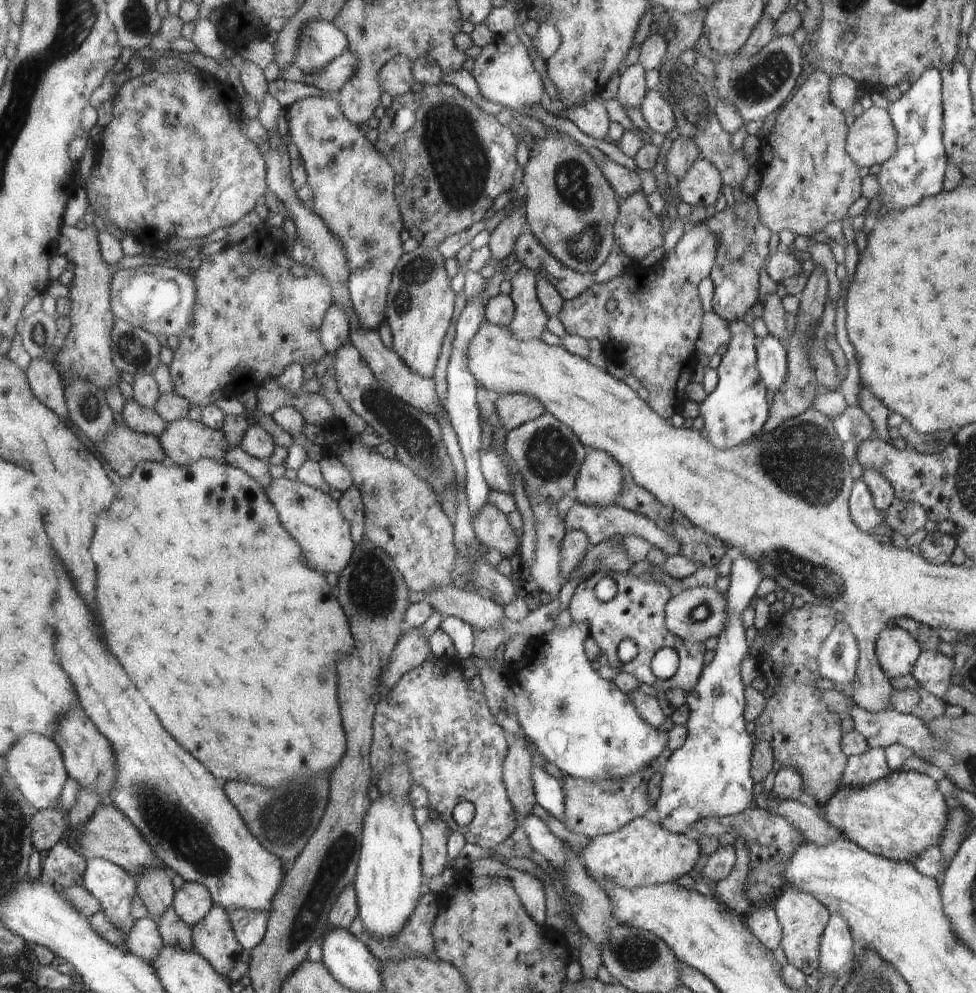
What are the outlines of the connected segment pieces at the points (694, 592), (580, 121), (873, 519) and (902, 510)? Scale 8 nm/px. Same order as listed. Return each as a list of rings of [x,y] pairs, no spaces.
[[[717,587],[686,589],[671,595],[666,606],[667,628],[684,640],[704,643],[709,637],[723,634],[727,626],[727,600]]]
[[[603,100],[588,101],[586,104],[568,107],[568,112],[564,112],[564,118],[571,120],[584,134],[592,136],[592,138],[602,138],[607,140],[608,124],[608,113],[604,107]]]
[[[861,478],[852,485],[848,506],[852,522],[861,531],[871,534],[876,526],[884,522],[881,512],[874,506],[870,489]]]
[[[895,499],[887,508],[885,522],[894,533],[901,534],[908,538],[918,529],[925,527],[927,514],[925,508],[904,499]]]

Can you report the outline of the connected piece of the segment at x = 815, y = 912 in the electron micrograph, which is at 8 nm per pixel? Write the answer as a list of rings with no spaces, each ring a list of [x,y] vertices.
[[[787,888],[773,904],[779,923],[783,927],[782,942],[779,944],[785,952],[787,961],[799,968],[806,976],[816,974],[819,968],[820,936],[828,924],[828,912],[824,905],[810,893]]]

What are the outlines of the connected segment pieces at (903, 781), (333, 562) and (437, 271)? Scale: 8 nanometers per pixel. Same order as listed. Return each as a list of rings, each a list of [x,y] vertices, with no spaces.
[[[898,769],[890,772],[886,778],[882,777],[860,788],[847,787],[841,783],[831,799],[828,799],[820,808],[823,811],[823,817],[846,839],[867,849],[868,852],[895,861],[911,862],[916,855],[919,855],[919,852],[926,851],[930,844],[934,845],[934,842],[942,840],[946,826],[946,802],[942,794],[938,792],[938,784],[934,782],[934,779],[928,778],[928,775],[920,776],[917,771]]]
[[[285,476],[272,478],[271,483],[264,487],[264,492],[270,497],[284,528],[300,545],[308,568],[325,574],[336,572],[340,575],[351,562],[355,546],[352,542],[351,526],[340,514],[338,504],[330,498],[330,495],[298,479],[290,480]]]
[[[418,245],[414,250],[404,253],[399,259],[398,268],[390,284],[385,320],[391,328],[394,352],[412,369],[425,377],[432,377],[432,368],[438,362],[442,340],[450,328],[450,320],[454,314],[454,292],[450,288],[450,278],[444,270],[444,258],[437,248]]]

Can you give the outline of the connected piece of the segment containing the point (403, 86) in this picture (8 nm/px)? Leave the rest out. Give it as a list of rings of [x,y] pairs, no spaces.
[[[396,55],[380,69],[381,87],[392,97],[407,93],[414,84],[412,63],[407,55]]]

